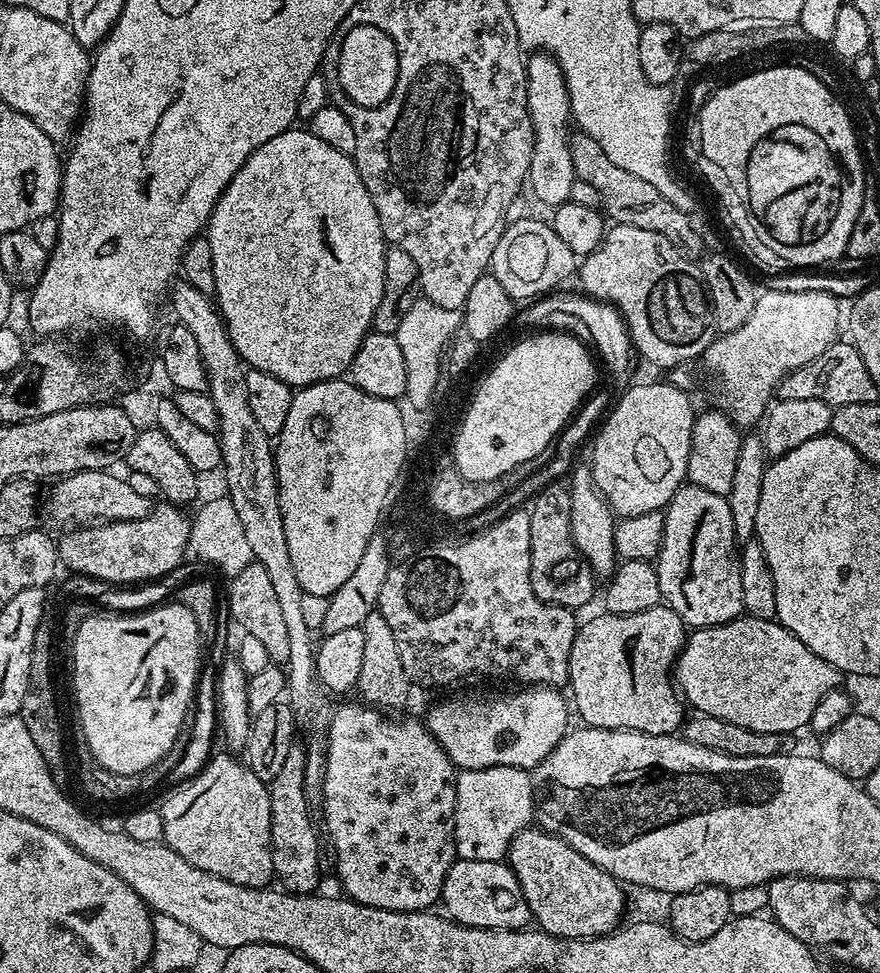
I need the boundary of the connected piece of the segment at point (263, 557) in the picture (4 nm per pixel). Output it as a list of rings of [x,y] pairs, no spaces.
[[[187,282],[173,283],[170,301],[176,311],[175,319],[190,334],[194,334],[198,351],[202,354],[204,369],[208,375],[208,396],[213,400],[218,414],[218,435],[222,446],[222,473],[228,483],[226,496],[232,500],[242,522],[243,531],[255,563],[266,566],[266,574],[274,585],[286,630],[290,637],[290,658],[286,665],[286,692],[301,717],[308,716],[308,724],[314,731],[323,733],[330,719],[329,697],[322,691],[316,677],[316,648],[312,644],[313,629],[308,628],[302,616],[302,602],[306,593],[300,589],[298,574],[294,574],[294,561],[290,558],[290,546],[286,546],[286,526],[282,526],[280,490],[276,487],[276,457],[273,441],[262,430],[254,410],[250,410],[250,394],[246,394],[248,368],[244,359],[234,350],[230,334],[224,329],[219,309],[213,299],[203,296]]]

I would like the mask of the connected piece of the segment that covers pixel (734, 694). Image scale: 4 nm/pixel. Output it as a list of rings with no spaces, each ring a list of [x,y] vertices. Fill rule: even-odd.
[[[741,614],[737,620],[731,620],[725,624],[718,626],[710,626],[709,628],[695,629],[685,639],[684,649],[680,652],[680,656],[676,659],[674,669],[674,683],[682,693],[683,699],[689,705],[692,704],[697,713],[705,716],[713,716],[714,718],[722,718],[726,722],[734,722],[734,726],[742,726],[746,730],[754,730],[755,732],[782,732],[785,734],[796,734],[800,727],[811,725],[812,715],[818,702],[822,702],[822,698],[826,698],[826,694],[830,694],[835,688],[841,687],[842,673],[834,666],[830,666],[830,662],[826,662],[822,658],[818,658],[818,654],[814,654],[809,648],[800,641],[790,630],[786,630],[776,620],[763,620],[762,618],[754,618],[747,614]]]

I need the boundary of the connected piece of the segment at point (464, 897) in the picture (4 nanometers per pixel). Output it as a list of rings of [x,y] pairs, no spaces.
[[[457,859],[450,866],[444,883],[443,911],[458,924],[471,928],[511,928],[524,930],[532,920],[532,911],[522,886],[507,863],[495,860]]]

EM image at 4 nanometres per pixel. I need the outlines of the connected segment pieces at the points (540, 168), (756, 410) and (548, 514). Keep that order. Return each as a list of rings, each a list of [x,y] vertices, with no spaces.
[[[540,50],[529,55],[526,60],[528,69],[528,109],[534,126],[534,154],[530,158],[530,170],[527,187],[544,204],[555,206],[565,204],[570,194],[570,186],[576,179],[574,162],[570,158],[568,138],[570,135],[570,113],[572,107],[568,101],[568,91],[564,85],[564,76],[551,54]]]
[[[761,291],[756,298],[754,314],[750,314],[738,330],[713,339],[703,354],[702,363],[716,375],[720,383],[719,407],[733,424],[759,425],[774,399],[780,379],[818,358],[826,346],[837,343],[836,327],[842,324],[840,304],[837,297],[825,292]]]
[[[557,482],[546,486],[530,501],[530,582],[532,588],[548,604],[560,604],[563,608],[580,610],[592,600],[596,592],[597,577],[592,568],[580,556],[570,534],[570,488],[567,483]]]

